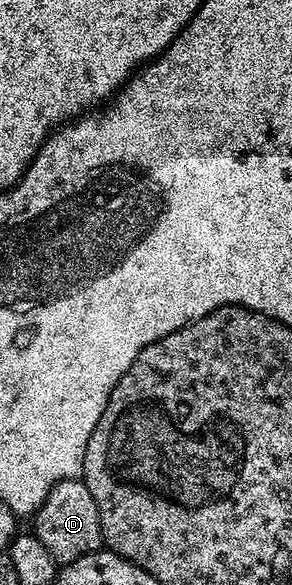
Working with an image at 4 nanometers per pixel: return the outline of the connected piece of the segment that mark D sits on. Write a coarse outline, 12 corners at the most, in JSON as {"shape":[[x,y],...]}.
{"shape":[[84,479],[60,480],[32,534],[62,565],[102,551]]}

